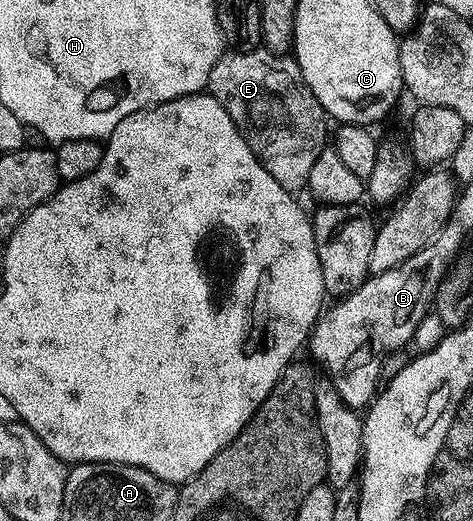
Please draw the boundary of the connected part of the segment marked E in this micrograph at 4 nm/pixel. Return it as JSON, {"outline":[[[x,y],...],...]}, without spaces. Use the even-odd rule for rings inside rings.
{"outline":[[[263,49],[229,50],[214,65],[207,90],[224,106],[226,113],[230,113],[266,173],[270,173],[282,189],[303,192],[318,153],[326,150],[324,142],[327,139],[329,142],[330,127],[328,131],[329,120],[314,93],[308,91],[295,58]]]}

